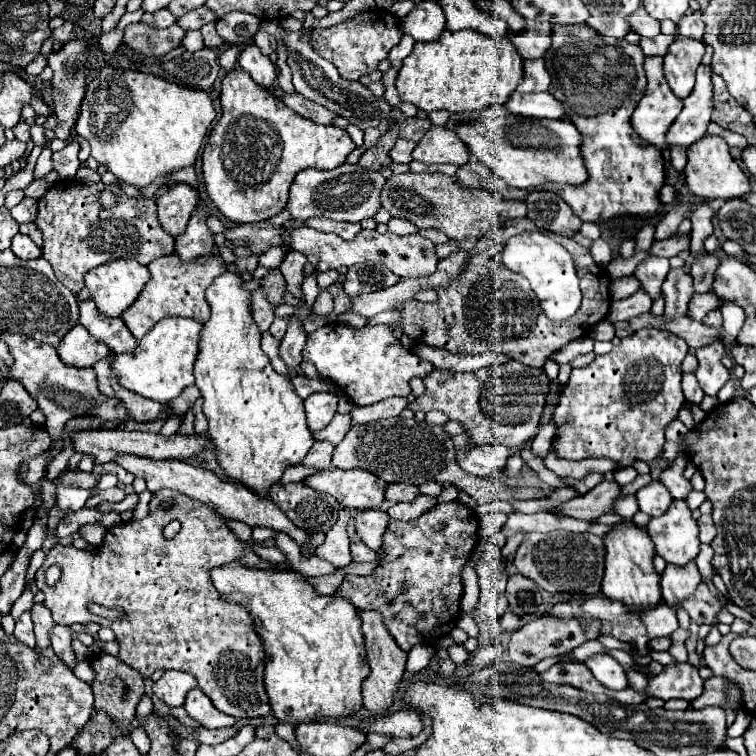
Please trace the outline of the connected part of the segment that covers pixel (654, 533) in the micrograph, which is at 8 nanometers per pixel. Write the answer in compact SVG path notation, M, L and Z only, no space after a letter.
M674 500L668 508L666 514L658 516L658 518L652 518L646 526L652 542L656 544L656 552L670 564L674 566L686 566L688 562L692 562L698 552L700 552L700 540L698 540L698 526L696 526L696 520L692 518L688 506L684 500Z

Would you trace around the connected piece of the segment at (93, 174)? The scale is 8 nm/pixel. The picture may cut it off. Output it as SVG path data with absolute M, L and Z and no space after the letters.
M82 166L82 168L78 170L76 178L78 178L80 182L84 182L84 184L96 184L96 182L100 182L100 174L98 174L96 170L86 168L86 166Z

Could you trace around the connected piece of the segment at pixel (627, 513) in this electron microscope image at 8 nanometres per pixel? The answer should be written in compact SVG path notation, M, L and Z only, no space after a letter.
M634 494L632 496L624 496L624 498L616 498L612 504L612 510L624 518L632 518L638 512L638 504Z

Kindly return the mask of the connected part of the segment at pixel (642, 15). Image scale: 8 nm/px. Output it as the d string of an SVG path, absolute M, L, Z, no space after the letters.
M640 6L638 10L634 10L628 18L626 18L632 26L632 30L640 36L646 36L646 38L652 38L656 34L660 34L660 22L654 20L646 10L644 6Z

